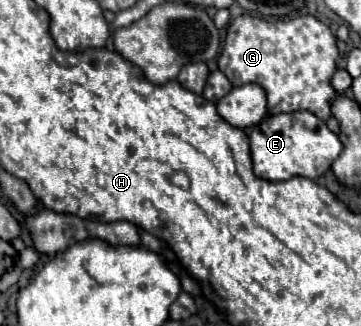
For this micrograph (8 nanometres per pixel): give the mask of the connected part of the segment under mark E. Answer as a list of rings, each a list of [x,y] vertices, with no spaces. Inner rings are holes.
[[[310,111],[268,115],[250,129],[248,137],[254,173],[266,181],[286,181],[292,177],[308,177],[316,181],[324,171],[330,169],[332,161],[344,149],[338,135],[334,135],[326,123]],[[302,125],[310,125],[310,129],[304,129]]]

